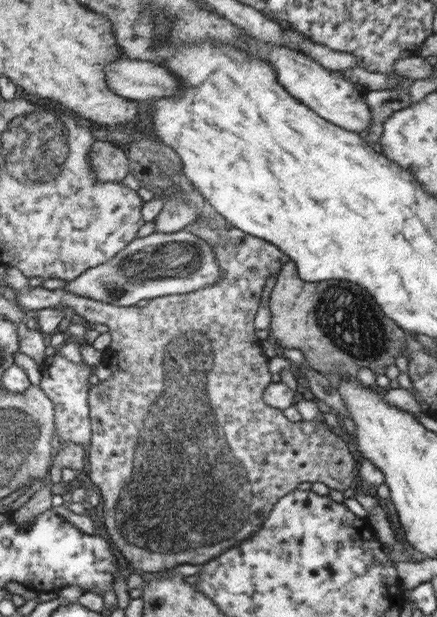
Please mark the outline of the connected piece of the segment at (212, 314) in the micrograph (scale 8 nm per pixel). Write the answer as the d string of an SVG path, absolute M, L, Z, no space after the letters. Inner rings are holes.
M209 209L209 215L199 217L185 230L212 246L222 270L218 282L201 290L157 297L149 300L144 307L113 306L65 289L48 290L42 286L16 291L17 304L30 314L44 308L68 307L83 321L106 324L111 338L117 338L117 342L121 326L121 342L125 340L127 344L125 352L131 352L131 340L135 340L137 334L147 334L147 338L151 334L151 338L159 340L159 352L167 348L163 354L165 358L159 356L157 366L153 366L153 358L137 358L139 362L147 360L145 370L151 376L165 372L165 388L145 388L147 392L143 392L143 388L123 388L125 394L131 392L135 396L135 400L131 400L135 404L119 404L119 410L135 410L135 420L145 422L135 446L133 474L119 494L115 512L101 510L101 519L107 526L117 524L119 532L127 532L127 536L115 538L117 534L113 532L111 536L111 532L105 528L109 542L115 543L117 550L125 560L129 560L131 566L145 572L161 572L181 564L204 565L255 534L269 518L275 503L295 490L301 482L322 482L330 489L344 491L355 486L358 473L358 465L351 450L322 419L294 423L286 419L279 409L263 402L263 392L271 384L272 374L268 369L269 358L262 350L262 341L255 334L253 320L259 310L267 278L270 274L277 276L281 267L289 261L288 256L273 243L245 234L230 225L212 209ZM203 412L209 420L201 418ZM193 418L201 418L205 428L199 426L193 430L193 426L197 426Z

